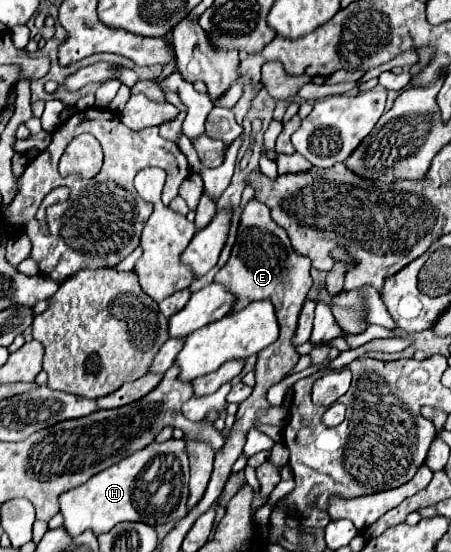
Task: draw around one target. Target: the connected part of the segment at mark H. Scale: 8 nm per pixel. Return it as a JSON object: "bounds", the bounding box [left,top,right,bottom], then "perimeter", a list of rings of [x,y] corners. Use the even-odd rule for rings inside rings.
{"bounds":[60,439,188,535],"perimeter":[[[170,439],[166,443],[152,443],[146,449],[114,463],[112,467],[96,473],[84,485],[70,489],[60,495],[60,511],[64,515],[64,527],[70,535],[80,535],[92,529],[96,535],[110,531],[114,525],[124,521],[140,521],[146,525],[162,525],[168,521],[178,521],[188,513],[188,455],[186,443],[182,439]]]}

